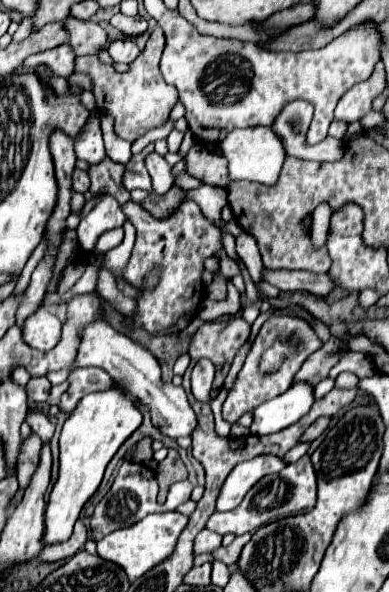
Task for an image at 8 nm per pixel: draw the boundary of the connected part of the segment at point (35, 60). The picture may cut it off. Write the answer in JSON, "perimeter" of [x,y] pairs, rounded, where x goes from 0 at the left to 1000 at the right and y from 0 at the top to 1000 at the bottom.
{"perimeter":[[[157,76],[147,83],[75,95],[59,105],[57,113],[87,117],[105,108],[121,110],[141,127],[157,127],[172,133],[188,123],[193,96],[198,93],[188,90],[188,83],[177,76]]]}

